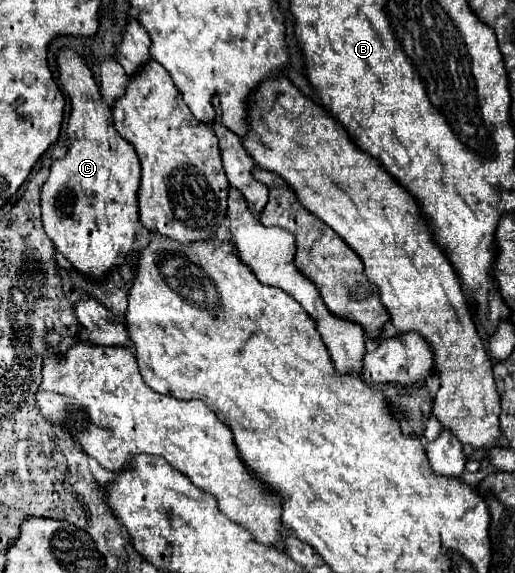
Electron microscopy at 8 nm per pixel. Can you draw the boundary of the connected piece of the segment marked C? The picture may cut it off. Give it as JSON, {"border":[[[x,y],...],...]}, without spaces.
{"border":[[[61,48],[57,54],[57,70],[59,70],[61,88],[71,98],[71,116],[67,126],[71,144],[67,148],[65,158],[53,160],[49,178],[43,184],[41,190],[43,228],[51,238],[51,242],[63,252],[63,256],[71,262],[71,266],[77,272],[89,274],[93,278],[103,278],[107,270],[125,262],[125,256],[133,250],[133,242],[137,238],[137,222],[139,222],[137,190],[139,190],[139,176],[141,176],[139,158],[135,150],[131,150],[131,144],[119,138],[119,132],[115,130],[111,118],[111,106],[101,96],[99,84],[95,82],[93,72],[85,64],[83,56],[79,56],[75,50]]]}

